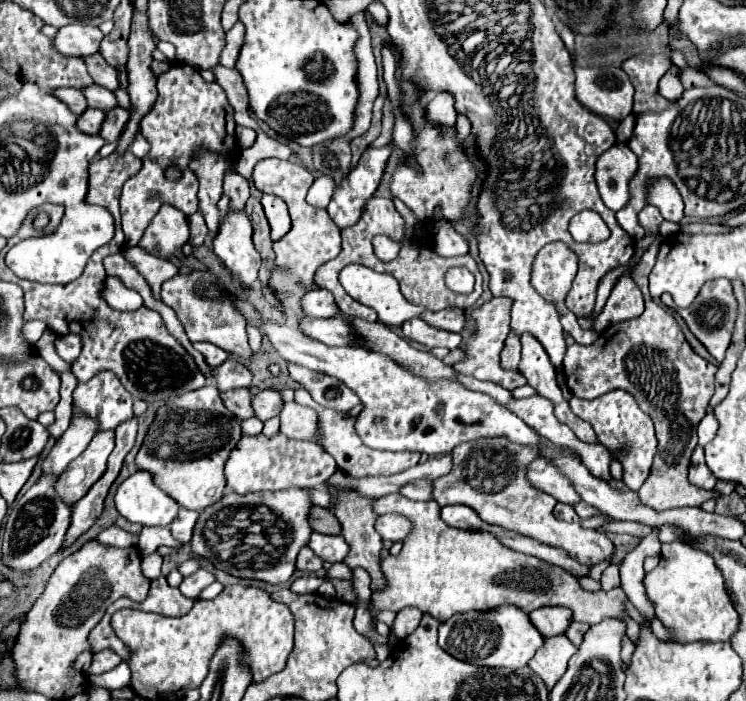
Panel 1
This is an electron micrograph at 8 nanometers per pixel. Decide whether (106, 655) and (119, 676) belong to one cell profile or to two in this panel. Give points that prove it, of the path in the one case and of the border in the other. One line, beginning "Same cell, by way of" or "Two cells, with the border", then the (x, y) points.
Two cells, with the border (88, 676), (102, 675), (102, 673), (106, 673), (106, 671), (114, 669), (114, 667), (117, 667), (118, 665), (120, 665), (120, 663), (123, 662)

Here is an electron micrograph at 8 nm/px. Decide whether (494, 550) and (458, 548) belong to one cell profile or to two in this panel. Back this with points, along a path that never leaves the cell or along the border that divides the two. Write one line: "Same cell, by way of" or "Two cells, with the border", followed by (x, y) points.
Same cell, by way of (475, 545)

